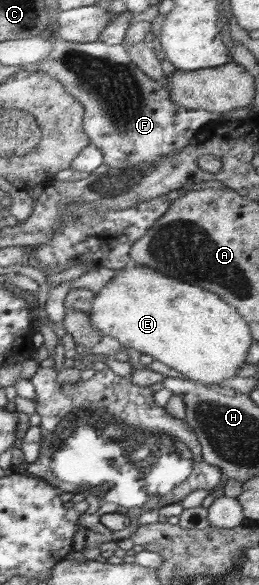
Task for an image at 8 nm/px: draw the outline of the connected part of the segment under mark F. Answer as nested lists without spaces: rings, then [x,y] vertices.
[[[53,37],[50,56],[37,65],[42,73],[60,80],[66,91],[83,105],[83,129],[91,139],[91,144],[101,148],[104,154],[103,165],[112,171],[127,171],[143,164],[157,163],[158,159],[187,146],[199,127],[206,127],[209,122],[222,117],[219,112],[187,110],[171,103],[170,93],[163,87],[163,82],[147,76],[130,59],[130,53],[123,43],[113,46],[101,41],[73,43]]]

